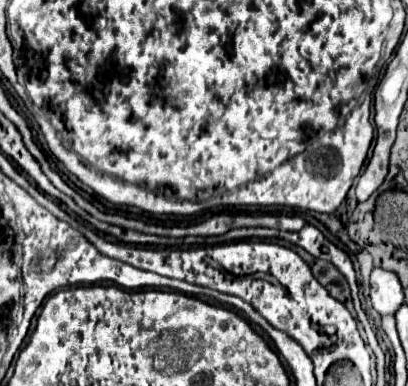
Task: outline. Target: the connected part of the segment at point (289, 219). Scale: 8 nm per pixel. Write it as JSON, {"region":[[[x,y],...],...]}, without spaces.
{"region":[[[281,215],[277,216],[277,228],[281,230],[301,230],[306,222],[299,215]]]}

